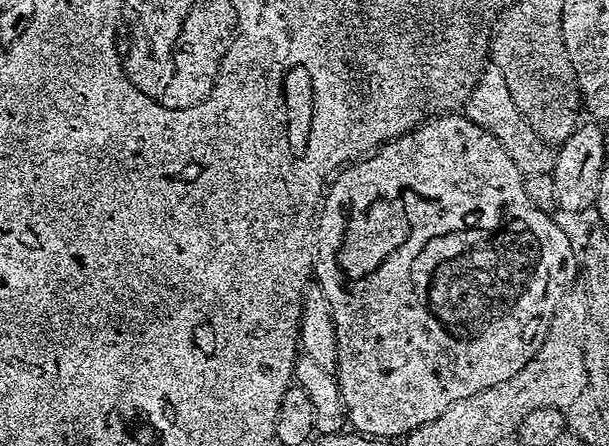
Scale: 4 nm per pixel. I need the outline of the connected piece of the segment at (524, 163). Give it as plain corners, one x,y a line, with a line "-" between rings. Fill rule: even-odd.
492,61
487,62
479,70
478,80
474,83
470,96
466,99
464,111
467,116
473,117
475,120
485,120
487,124
494,123
493,130
497,132
498,140
512,157
515,165
522,171
523,176
551,174
556,158
555,148
551,144
539,139
533,141
534,143
510,143
513,135
521,133
524,117
516,103
512,101
512,95
508,93
508,83
504,81
504,73
500,73
500,69
-
485,115
487,120
484,118

